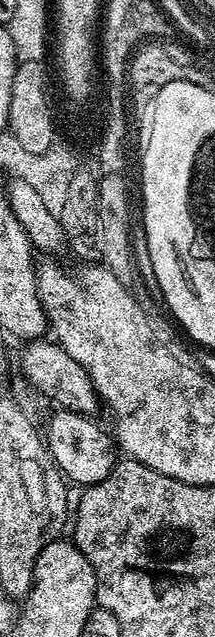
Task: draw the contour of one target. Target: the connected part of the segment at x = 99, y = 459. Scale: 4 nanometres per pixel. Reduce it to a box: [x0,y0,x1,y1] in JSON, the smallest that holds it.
[44,407,120,487]

